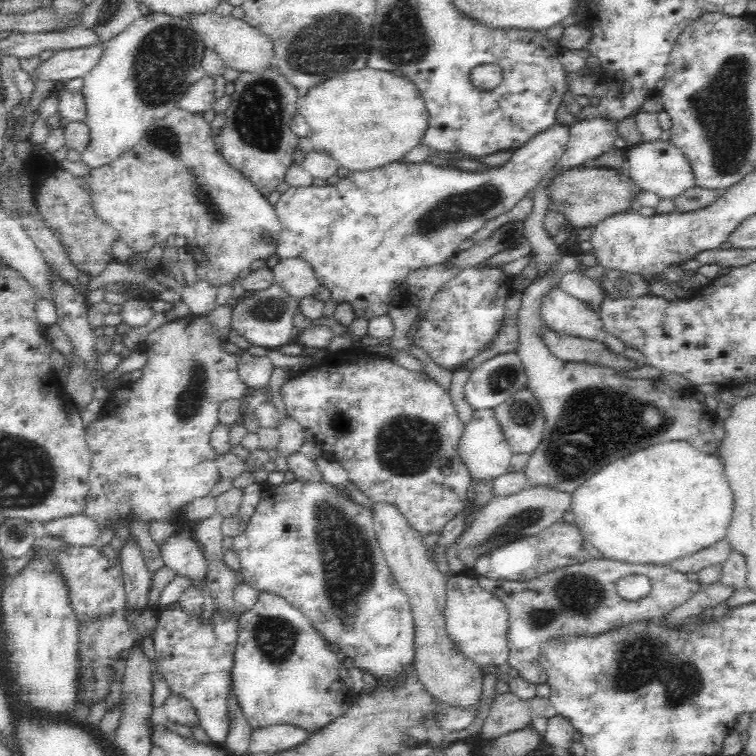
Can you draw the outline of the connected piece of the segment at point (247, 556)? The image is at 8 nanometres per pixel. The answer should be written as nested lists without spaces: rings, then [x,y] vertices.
[[[291,477],[280,486],[265,484],[258,506],[254,509],[254,513],[250,515],[244,532],[240,532],[238,536],[233,537],[231,549],[239,557],[239,565],[241,566],[239,571],[242,572],[243,580],[246,583],[256,587],[258,591],[268,589],[268,591],[276,591],[276,593],[286,597],[292,603],[292,606],[296,607],[310,621],[314,630],[317,630],[327,639],[328,644],[333,645],[335,649],[340,649],[348,658],[353,660],[354,667],[364,669],[370,676],[374,676],[377,684],[383,686],[382,689],[389,690],[389,692],[398,692],[398,690],[404,688],[406,680],[415,674],[415,630],[410,603],[407,601],[407,596],[403,593],[403,590],[396,584],[390,567],[387,566],[385,556],[375,534],[372,512],[349,498],[336,498],[329,492],[330,487],[331,485],[325,481],[324,484],[309,484]]]

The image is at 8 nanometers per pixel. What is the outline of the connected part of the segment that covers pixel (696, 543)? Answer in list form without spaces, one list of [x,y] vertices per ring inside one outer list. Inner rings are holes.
[[[668,440],[668,442],[658,442],[650,444],[642,450],[634,450],[628,456],[616,458],[614,462],[606,464],[598,472],[590,475],[574,492],[571,492],[571,501],[569,511],[574,513],[573,526],[578,529],[583,541],[590,541],[592,546],[596,547],[598,552],[602,552],[604,558],[624,560],[626,562],[644,562],[646,564],[656,563],[664,564],[670,559],[690,554],[694,551],[706,548],[709,544],[718,542],[726,536],[726,528],[730,524],[730,519],[734,508],[734,495],[730,486],[730,481],[726,477],[725,465],[718,454],[705,454],[698,447],[684,440]]]

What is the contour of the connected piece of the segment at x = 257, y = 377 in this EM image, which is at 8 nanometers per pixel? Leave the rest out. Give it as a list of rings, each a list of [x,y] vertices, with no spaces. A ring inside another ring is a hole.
[[[240,352],[235,354],[235,359],[236,372],[246,386],[256,388],[268,384],[274,366],[267,356]]]

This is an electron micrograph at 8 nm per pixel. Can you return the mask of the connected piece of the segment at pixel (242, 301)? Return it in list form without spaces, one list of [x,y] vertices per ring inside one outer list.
[[[276,282],[266,288],[255,290],[251,296],[237,299],[231,307],[231,329],[234,330],[234,334],[246,338],[251,344],[278,349],[294,341],[292,320],[301,312],[299,299],[288,294],[282,285]]]

